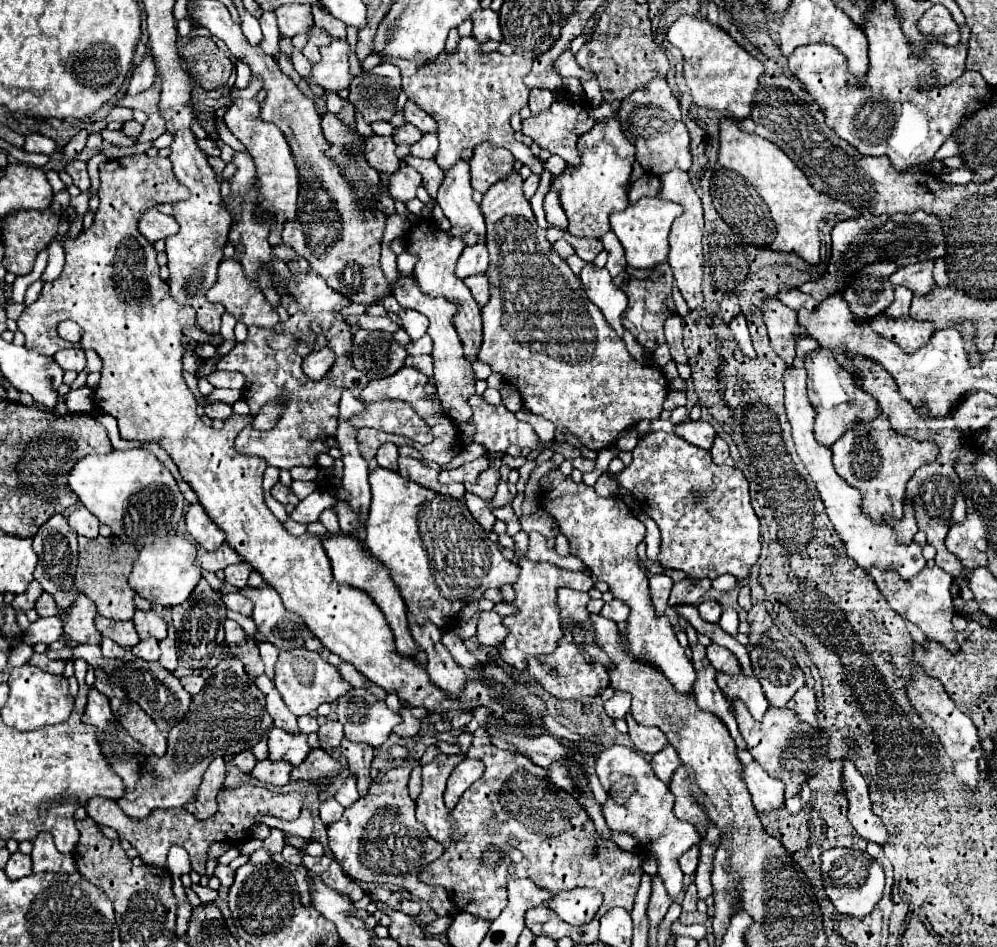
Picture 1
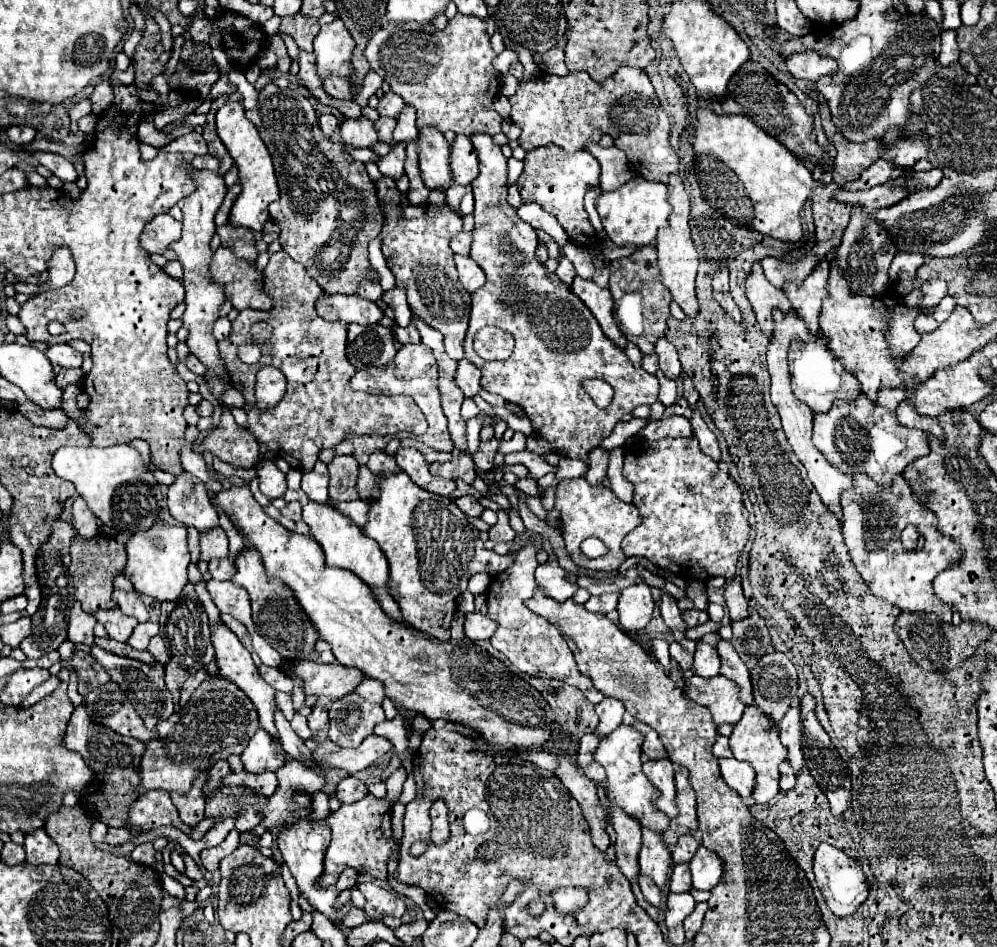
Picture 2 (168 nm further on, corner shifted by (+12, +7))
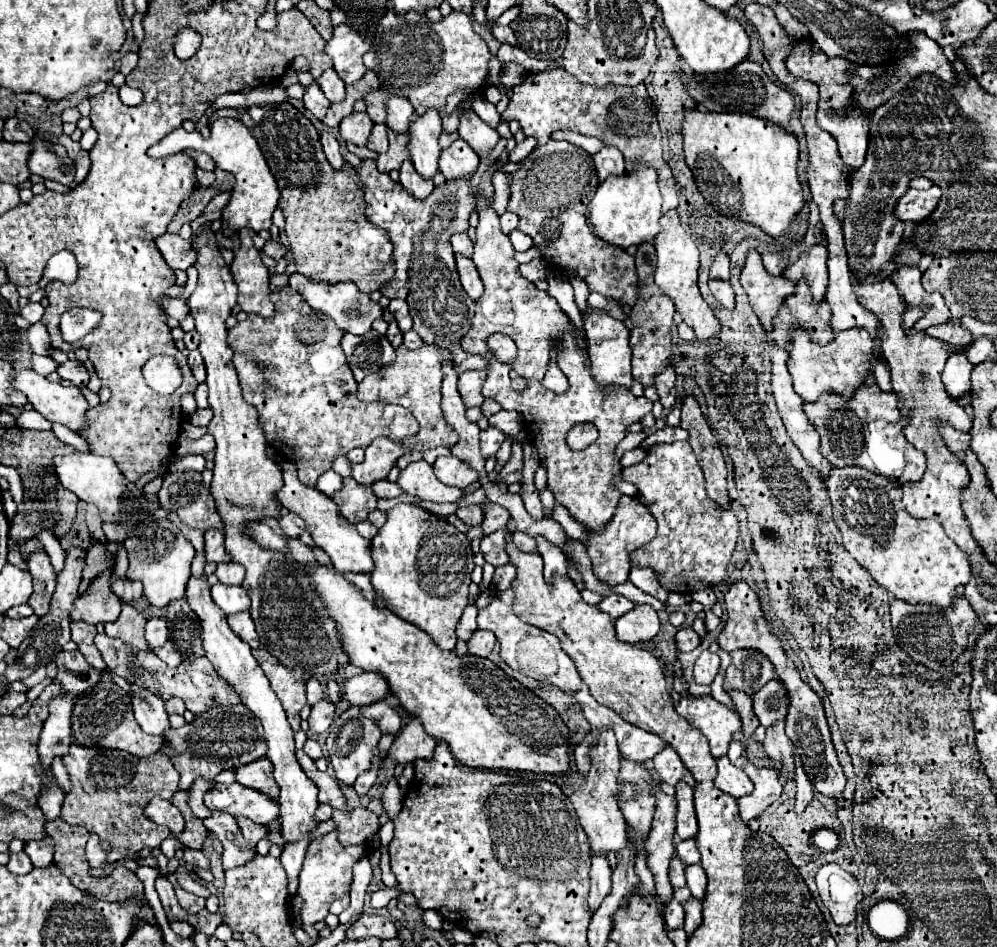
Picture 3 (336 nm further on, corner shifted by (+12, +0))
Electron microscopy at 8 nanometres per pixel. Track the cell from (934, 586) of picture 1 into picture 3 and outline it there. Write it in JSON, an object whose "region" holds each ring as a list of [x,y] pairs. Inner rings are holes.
{"region":[[[834,468],[826,490],[834,508],[834,522],[842,532],[844,548],[854,556],[854,560],[868,570],[868,574],[894,598],[900,598],[908,604],[934,604],[938,608],[948,608],[952,604],[952,596],[956,586],[968,584],[972,578],[970,558],[964,550],[960,550],[946,534],[940,524],[928,524],[928,520],[916,520],[910,516],[902,502],[900,486],[894,486],[886,478],[866,470],[866,468]]]}

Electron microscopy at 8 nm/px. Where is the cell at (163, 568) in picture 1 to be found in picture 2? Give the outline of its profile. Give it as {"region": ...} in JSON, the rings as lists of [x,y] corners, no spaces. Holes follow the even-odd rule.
{"region":[[[156,521],[148,531],[134,533],[126,543],[128,563],[124,567],[124,577],[134,585],[138,593],[156,597],[158,601],[176,599],[184,585],[188,583],[188,533],[182,525],[168,525]]]}

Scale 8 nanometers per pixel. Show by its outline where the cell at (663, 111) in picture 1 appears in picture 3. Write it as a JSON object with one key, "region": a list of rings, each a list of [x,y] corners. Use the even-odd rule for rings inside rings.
{"region":[[[546,68],[538,74],[528,74],[524,82],[512,88],[514,96],[510,98],[508,108],[504,110],[504,120],[518,120],[520,130],[526,136],[536,138],[538,144],[546,144],[556,130],[570,130],[584,136],[596,136],[606,146],[616,146],[624,154],[626,172],[634,172],[636,166],[652,166],[658,172],[660,192],[662,192],[662,212],[678,206],[678,188],[672,178],[670,166],[662,158],[662,132],[656,120],[656,110],[644,88],[636,86],[616,86],[608,84],[604,88],[586,86],[568,74],[564,68]]]}

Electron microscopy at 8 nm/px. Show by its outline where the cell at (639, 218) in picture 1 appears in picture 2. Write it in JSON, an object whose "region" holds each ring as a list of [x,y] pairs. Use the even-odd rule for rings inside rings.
{"region":[[[634,177],[614,191],[604,191],[596,197],[596,211],[602,219],[606,235],[620,247],[634,245],[654,245],[658,227],[666,227],[670,215],[670,203],[666,201],[666,185],[660,181],[648,181],[644,177]]]}

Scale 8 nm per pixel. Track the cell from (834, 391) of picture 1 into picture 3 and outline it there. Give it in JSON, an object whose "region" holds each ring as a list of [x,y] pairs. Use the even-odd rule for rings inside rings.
{"region":[[[782,306],[780,314],[776,318],[774,340],[790,342],[790,346],[788,346],[788,352],[790,352],[788,372],[792,374],[796,394],[804,402],[816,402],[820,398],[820,394],[824,394],[824,392],[832,392],[832,394],[838,394],[842,398],[852,398],[852,394],[864,382],[864,374],[868,370],[868,354],[872,352],[872,338],[868,338],[866,330],[846,330],[844,334],[838,334],[830,344],[818,346],[808,338],[806,332],[796,330],[792,316],[788,314],[788,308]]]}

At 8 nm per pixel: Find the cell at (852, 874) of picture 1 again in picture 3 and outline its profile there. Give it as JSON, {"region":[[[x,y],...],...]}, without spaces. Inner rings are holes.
{"region":[[[822,864],[816,874],[816,886],[824,906],[836,924],[850,924],[856,918],[856,906],[864,894],[858,880],[838,864]]]}

